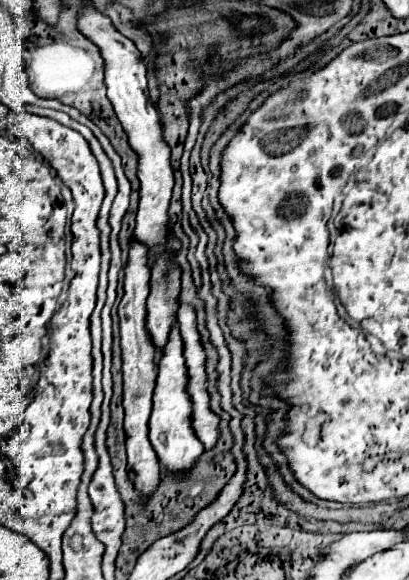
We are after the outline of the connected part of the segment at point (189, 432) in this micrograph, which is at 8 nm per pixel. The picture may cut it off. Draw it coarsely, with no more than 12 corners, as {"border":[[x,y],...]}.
{"border":[[175,319],[157,365],[151,445],[181,471],[203,453]]}

